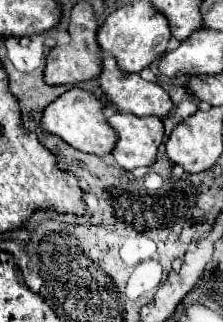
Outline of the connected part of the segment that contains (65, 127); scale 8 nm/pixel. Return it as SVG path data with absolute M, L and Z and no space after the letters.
M72 87L64 95L60 95L54 103L50 103L42 113L42 127L54 135L58 135L62 141L72 145L78 151L94 153L94 155L108 155L116 147L118 135L108 125L104 117L104 101L94 97L90 91L84 91L80 87Z

